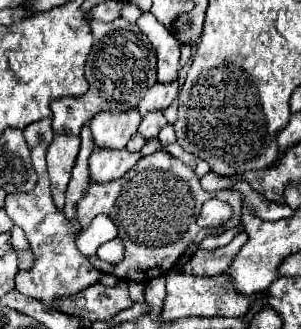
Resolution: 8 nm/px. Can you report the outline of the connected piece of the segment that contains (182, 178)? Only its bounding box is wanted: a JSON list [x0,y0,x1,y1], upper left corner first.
[76,150,242,282]

